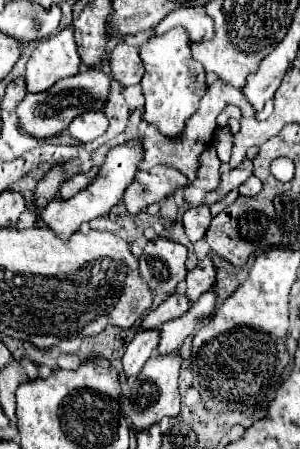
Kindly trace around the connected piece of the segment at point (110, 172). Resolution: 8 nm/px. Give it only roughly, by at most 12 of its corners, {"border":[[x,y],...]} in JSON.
{"border":[[143,146],[107,152],[97,178],[69,200],[35,208],[39,222],[67,240],[105,216],[131,184]]}

